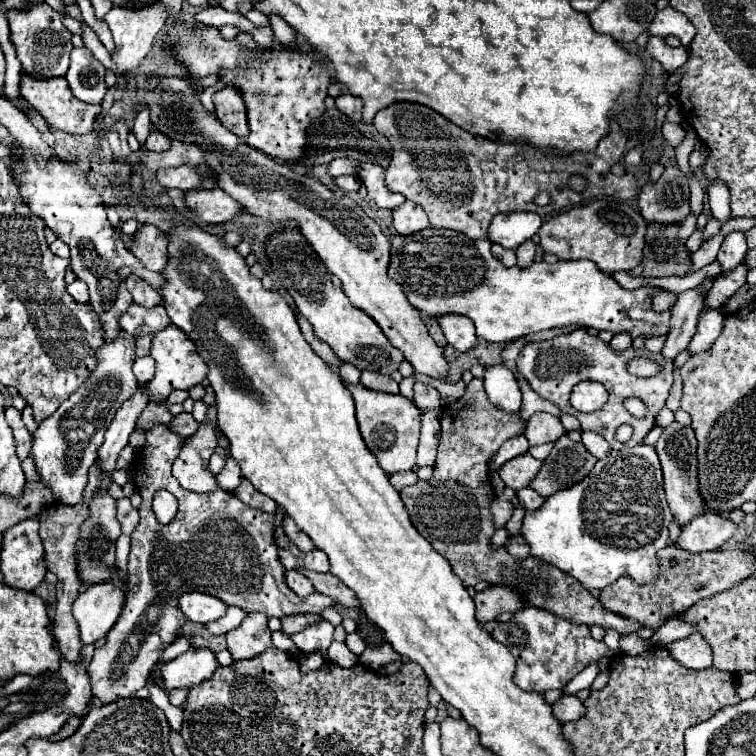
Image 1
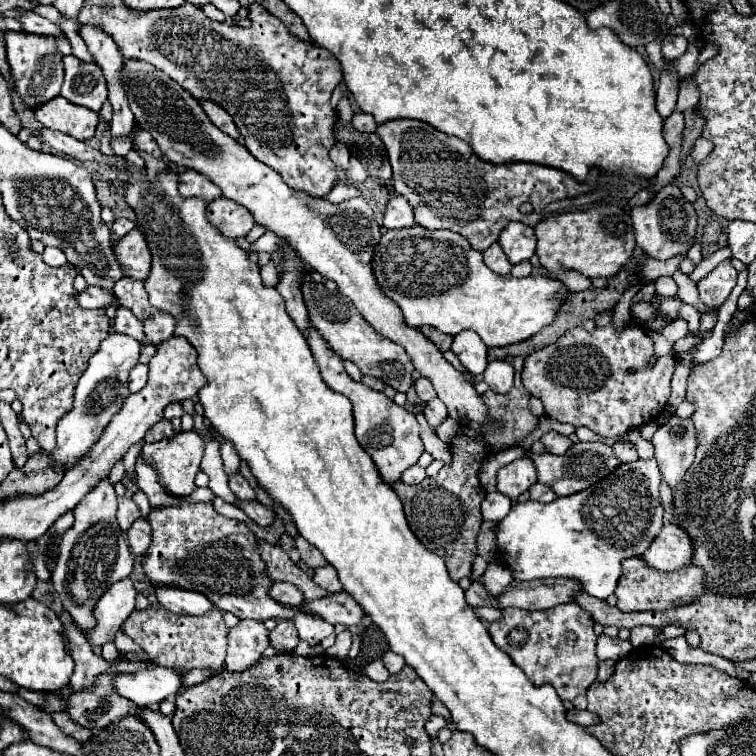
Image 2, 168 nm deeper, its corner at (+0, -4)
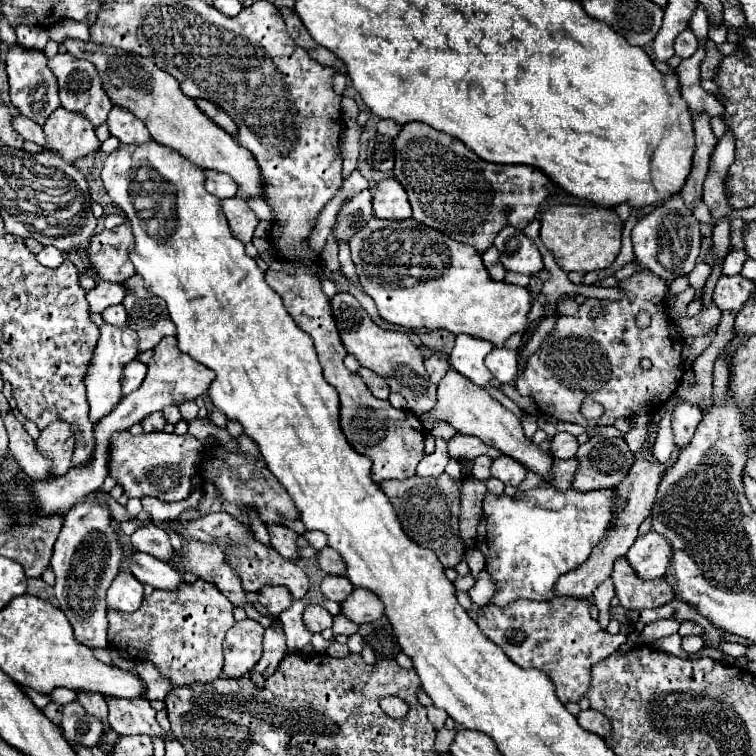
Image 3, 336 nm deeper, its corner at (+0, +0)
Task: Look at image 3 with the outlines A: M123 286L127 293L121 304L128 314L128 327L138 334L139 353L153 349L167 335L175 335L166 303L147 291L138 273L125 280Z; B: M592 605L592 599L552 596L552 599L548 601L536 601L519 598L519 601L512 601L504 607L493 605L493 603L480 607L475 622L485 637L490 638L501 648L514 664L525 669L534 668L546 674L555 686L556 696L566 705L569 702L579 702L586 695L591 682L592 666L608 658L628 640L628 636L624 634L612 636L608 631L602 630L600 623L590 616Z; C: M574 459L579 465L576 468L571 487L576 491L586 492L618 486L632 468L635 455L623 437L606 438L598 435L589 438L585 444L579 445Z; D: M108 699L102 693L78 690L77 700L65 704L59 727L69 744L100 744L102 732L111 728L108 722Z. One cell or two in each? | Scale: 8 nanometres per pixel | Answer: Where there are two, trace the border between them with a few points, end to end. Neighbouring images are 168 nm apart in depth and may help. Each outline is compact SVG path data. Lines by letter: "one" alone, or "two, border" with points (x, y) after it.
A: one
B: one
C: one
D: two, border (77, 699), (87, 713), (95, 716), (101, 722), (102, 731)

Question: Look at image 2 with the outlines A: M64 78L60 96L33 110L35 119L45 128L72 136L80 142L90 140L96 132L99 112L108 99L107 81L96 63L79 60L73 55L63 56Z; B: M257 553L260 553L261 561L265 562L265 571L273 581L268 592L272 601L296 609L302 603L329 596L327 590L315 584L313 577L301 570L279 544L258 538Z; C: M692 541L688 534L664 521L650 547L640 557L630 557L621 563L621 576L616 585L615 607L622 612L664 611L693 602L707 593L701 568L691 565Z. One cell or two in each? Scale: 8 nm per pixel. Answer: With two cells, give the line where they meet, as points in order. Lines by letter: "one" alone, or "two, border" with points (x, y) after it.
A: two, border (60, 96), (79, 105), (98, 113)
B: two, border (273, 582), (284, 581), (294, 585), (305, 602)
C: two, border (638, 557), (650, 568), (661, 572), (678, 569), (687, 563), (690, 564)

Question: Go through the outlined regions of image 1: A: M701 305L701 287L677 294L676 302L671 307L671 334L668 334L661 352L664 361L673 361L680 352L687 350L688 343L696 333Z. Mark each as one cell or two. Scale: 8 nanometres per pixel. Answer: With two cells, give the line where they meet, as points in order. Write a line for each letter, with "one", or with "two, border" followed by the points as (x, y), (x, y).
A: one

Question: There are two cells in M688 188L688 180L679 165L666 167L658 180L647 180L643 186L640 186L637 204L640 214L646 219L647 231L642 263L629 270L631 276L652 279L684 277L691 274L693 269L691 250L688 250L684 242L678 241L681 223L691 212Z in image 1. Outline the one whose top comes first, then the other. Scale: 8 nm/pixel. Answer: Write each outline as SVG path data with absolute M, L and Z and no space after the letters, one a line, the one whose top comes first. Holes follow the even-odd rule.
M679 165L668 166L660 178L640 186L639 212L646 223L682 223L690 209L688 180Z
M647 223L642 263L629 270L629 274L644 279L691 274L691 250L678 241L680 226L681 223Z

